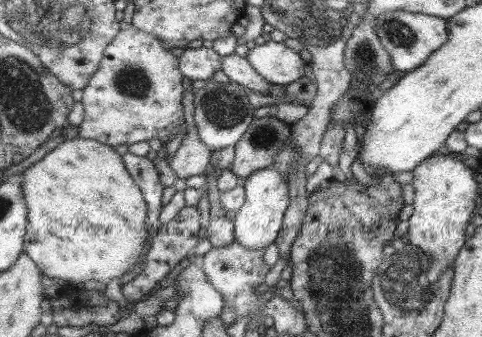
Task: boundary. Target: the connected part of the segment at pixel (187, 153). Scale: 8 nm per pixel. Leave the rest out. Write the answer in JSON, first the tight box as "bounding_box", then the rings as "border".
{"bounding_box":[168,123,211,180],"border":[[[185,123],[184,140],[168,160],[170,170],[178,179],[186,180],[192,175],[204,175],[209,166],[211,151],[199,140],[196,129]]]}

